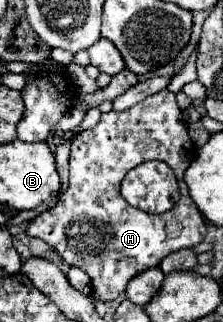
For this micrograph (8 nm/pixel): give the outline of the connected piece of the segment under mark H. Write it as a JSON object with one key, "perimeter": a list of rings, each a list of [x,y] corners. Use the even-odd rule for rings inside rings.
{"perimeter":[[[163,90],[155,96],[149,96],[147,100],[139,102],[137,106],[123,110],[123,112],[109,112],[101,116],[101,122],[91,128],[91,130],[83,130],[81,134],[77,134],[71,140],[71,156],[69,156],[69,186],[65,190],[65,194],[61,196],[59,204],[43,214],[39,214],[37,218],[33,218],[29,222],[31,232],[27,228],[27,234],[41,238],[43,242],[47,242],[69,266],[77,266],[83,272],[89,274],[91,278],[91,300],[97,302],[109,302],[119,298],[129,280],[133,276],[137,276],[139,272],[147,270],[147,268],[155,268],[161,264],[163,256],[181,250],[181,248],[193,248],[195,244],[203,242],[205,238],[205,220],[203,216],[199,216],[199,210],[195,208],[195,204],[189,200],[189,192],[187,192],[187,184],[183,182],[183,172],[187,170],[187,166],[193,160],[195,154],[195,144],[191,142],[189,134],[187,134],[187,124],[183,122],[183,110],[177,106],[175,94],[169,90]],[[149,160],[161,160],[167,162],[169,168],[173,170],[173,174],[177,176],[179,182],[179,190],[181,190],[181,198],[179,202],[163,212],[163,214],[149,214],[143,212],[131,204],[127,204],[119,192],[119,186],[125,178],[125,174],[141,164],[141,162],[149,162]],[[167,230],[177,230],[175,236],[171,236]]]}

